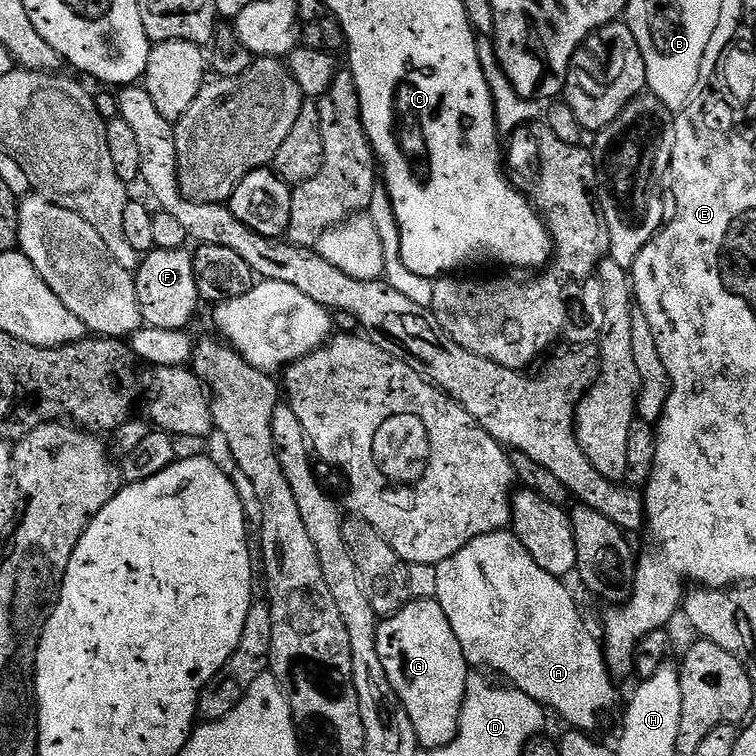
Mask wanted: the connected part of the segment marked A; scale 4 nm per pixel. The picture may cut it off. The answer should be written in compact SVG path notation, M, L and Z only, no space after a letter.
M501 530L474 538L458 554L436 565L436 601L442 606L469 665L497 672L511 687L537 700L549 713L557 712L573 729L595 733L600 719L616 704L614 677L604 660L601 641L584 625L576 600L559 576L546 574L511 531Z

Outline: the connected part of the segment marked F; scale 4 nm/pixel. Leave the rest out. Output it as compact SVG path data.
M187 247L178 250L155 249L143 257L140 267L134 273L136 293L138 294L138 306L144 319L144 324L158 330L184 330L188 323L196 316L196 307L202 304L198 294L198 286L194 282L194 262L192 252Z

